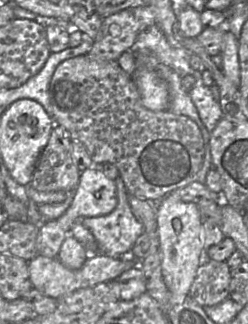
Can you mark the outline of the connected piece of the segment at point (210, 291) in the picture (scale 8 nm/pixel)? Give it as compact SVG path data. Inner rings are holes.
M207 260L198 268L189 295L202 307L215 306L229 297L231 268L226 261Z

